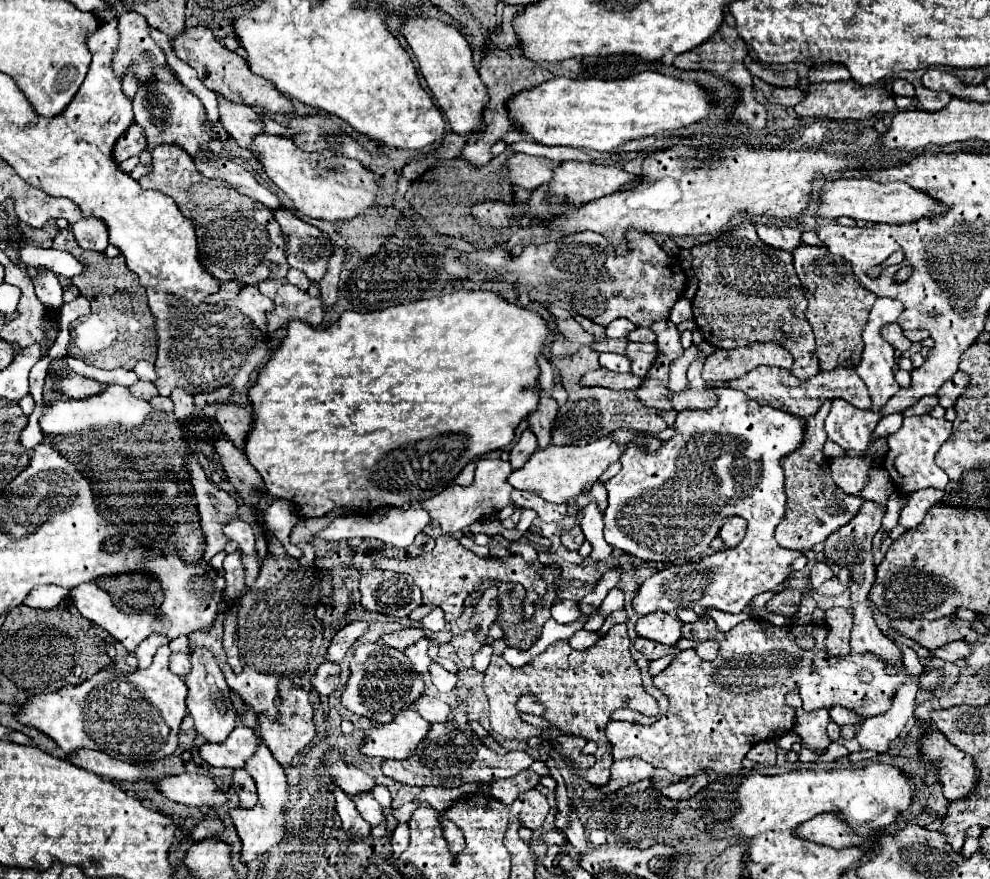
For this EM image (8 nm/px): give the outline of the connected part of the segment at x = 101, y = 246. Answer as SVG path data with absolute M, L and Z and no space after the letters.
M89 217L89 219L77 221L73 225L73 233L75 233L75 239L79 241L79 245L83 249L105 251L107 245L109 245L107 225L103 225L103 221L99 221L97 217Z

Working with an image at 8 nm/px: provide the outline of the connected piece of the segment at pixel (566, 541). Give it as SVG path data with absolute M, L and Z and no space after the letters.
M577 519L575 527L573 527L573 529L569 529L569 531L565 531L565 533L561 535L561 543L563 543L567 549L577 551L577 549L581 547L581 543L583 543L583 541L585 541L585 535L583 535L581 525L579 525L579 519Z

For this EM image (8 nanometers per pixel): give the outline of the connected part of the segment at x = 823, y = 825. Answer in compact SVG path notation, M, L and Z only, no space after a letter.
M823 813L819 817L813 817L811 821L803 823L797 827L799 837L807 837L809 841L823 843L835 849L851 847L851 845L861 845L863 837L853 833L837 815L833 813Z

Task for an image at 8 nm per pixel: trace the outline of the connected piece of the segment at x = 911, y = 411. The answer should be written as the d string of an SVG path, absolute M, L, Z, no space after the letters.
M931 395L931 397L921 397L921 399L913 405L913 407L910 407L903 412L903 416L925 415L925 413L931 413L931 411L933 411L933 407L937 407L937 405L939 405L937 395Z

